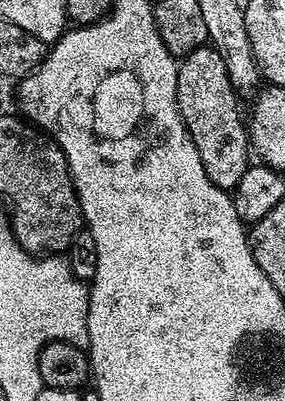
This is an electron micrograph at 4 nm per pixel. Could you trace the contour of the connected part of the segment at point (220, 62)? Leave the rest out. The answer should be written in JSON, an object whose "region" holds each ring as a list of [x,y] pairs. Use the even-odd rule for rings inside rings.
{"region":[[[206,43],[180,58],[177,67],[177,102],[183,123],[203,159],[203,171],[215,187],[233,191],[251,166],[251,142],[246,118],[237,106],[239,94],[227,75],[223,55]]]}

